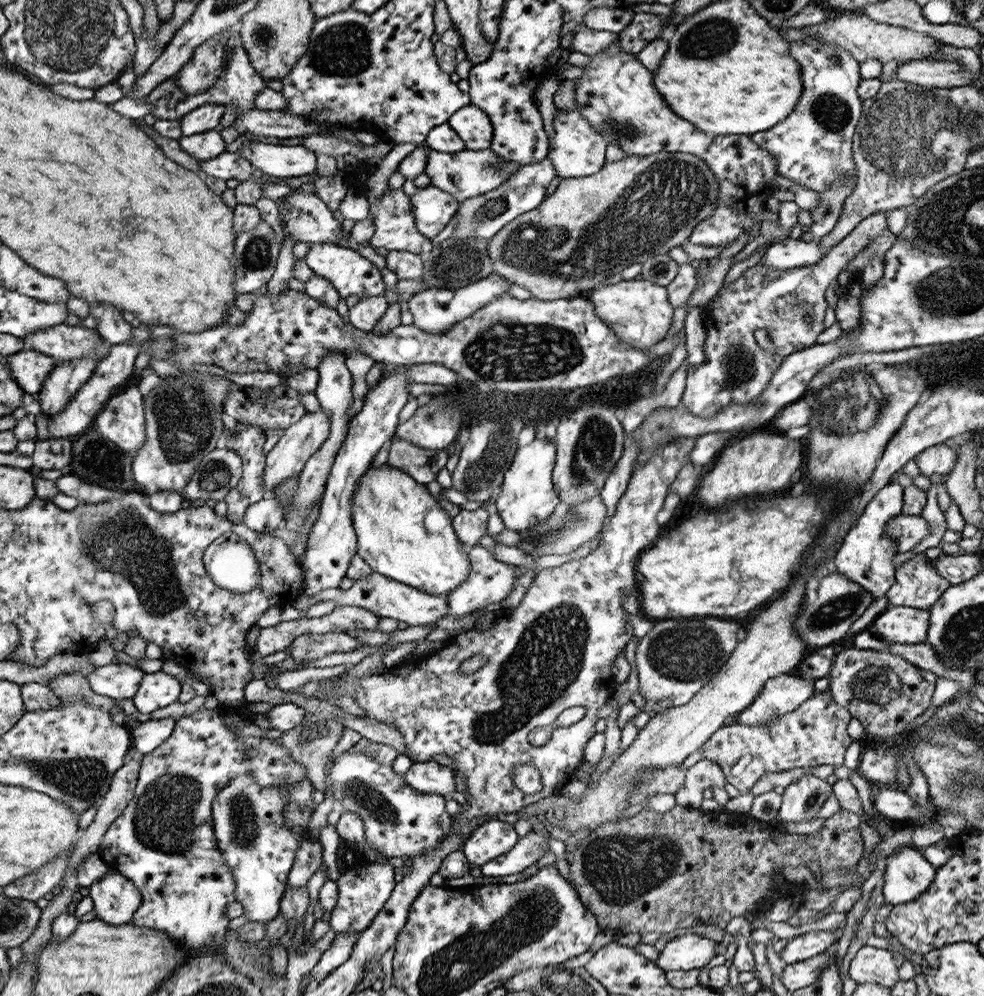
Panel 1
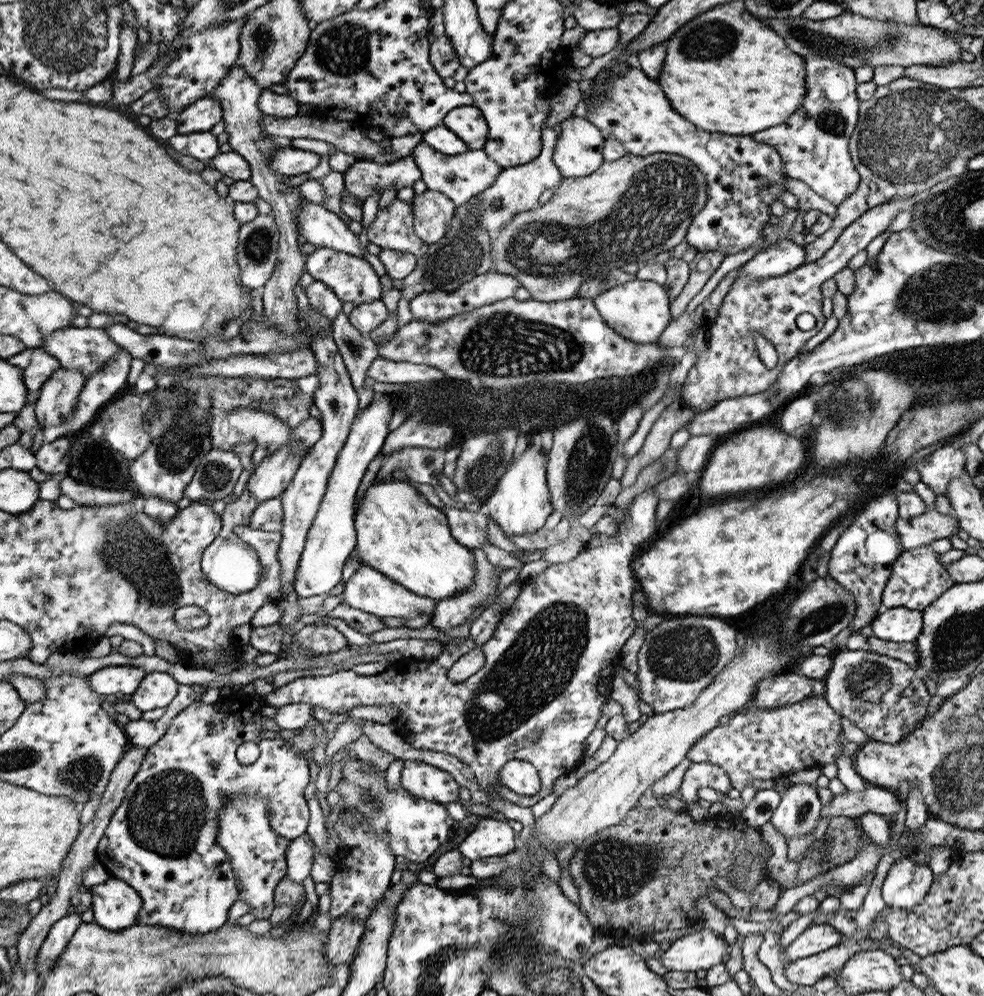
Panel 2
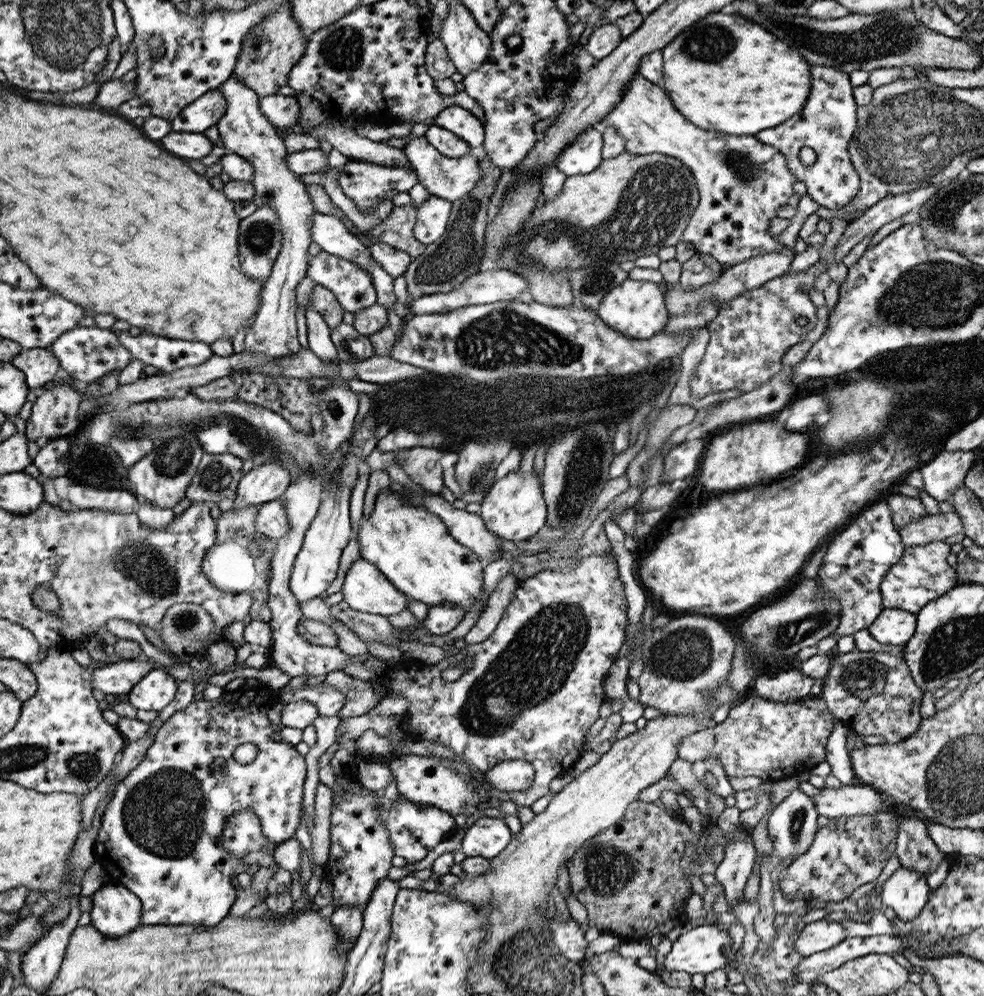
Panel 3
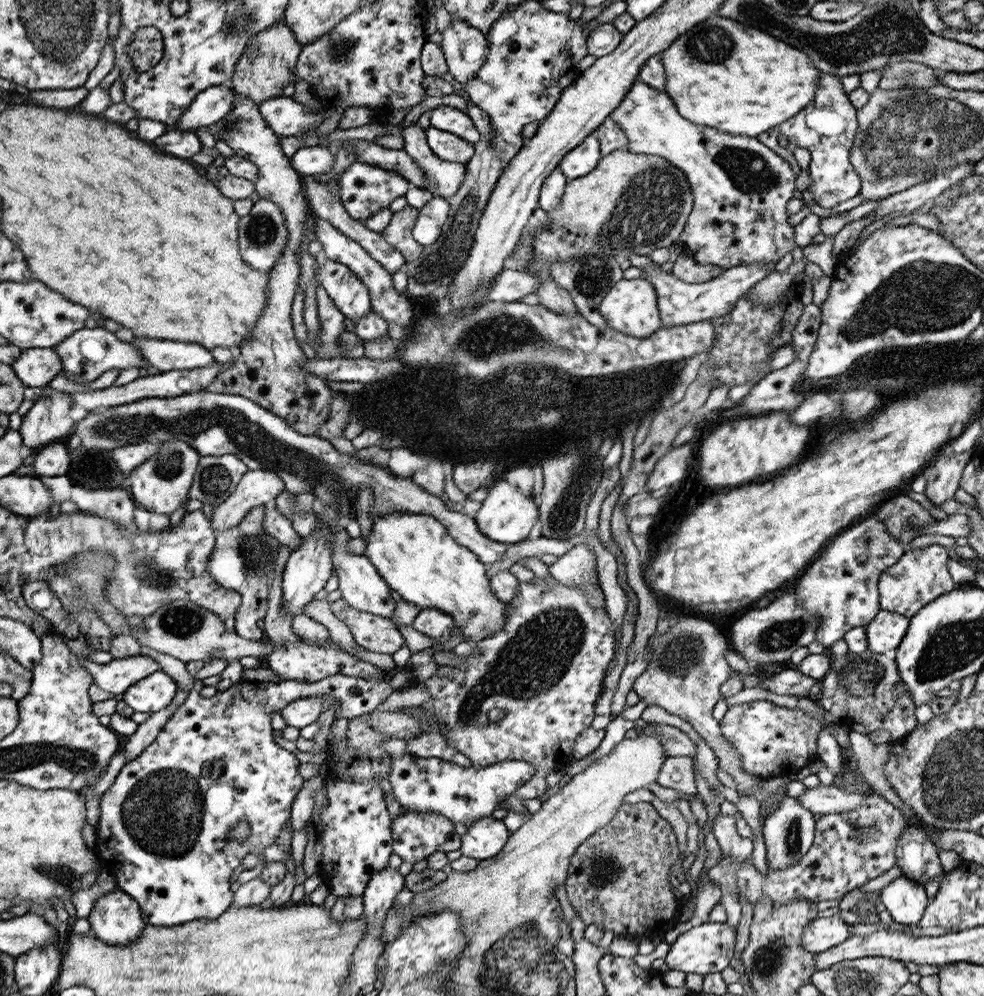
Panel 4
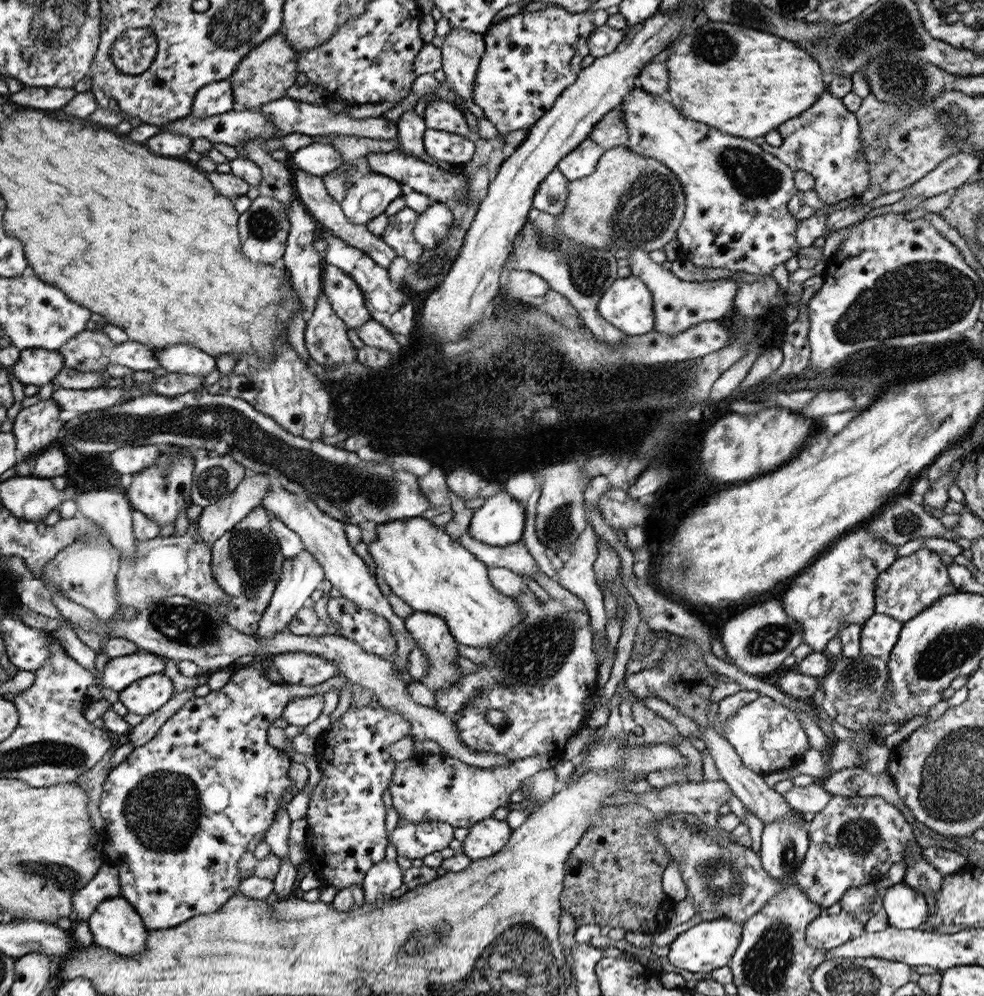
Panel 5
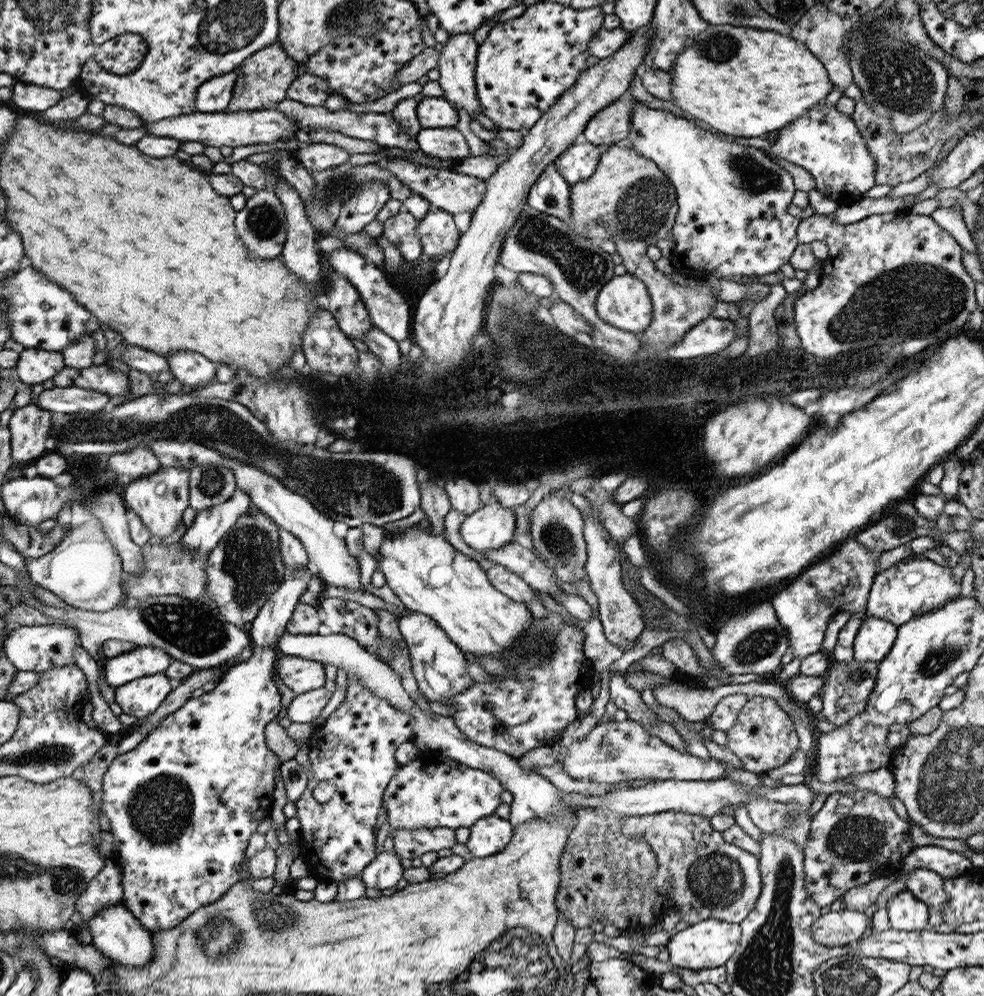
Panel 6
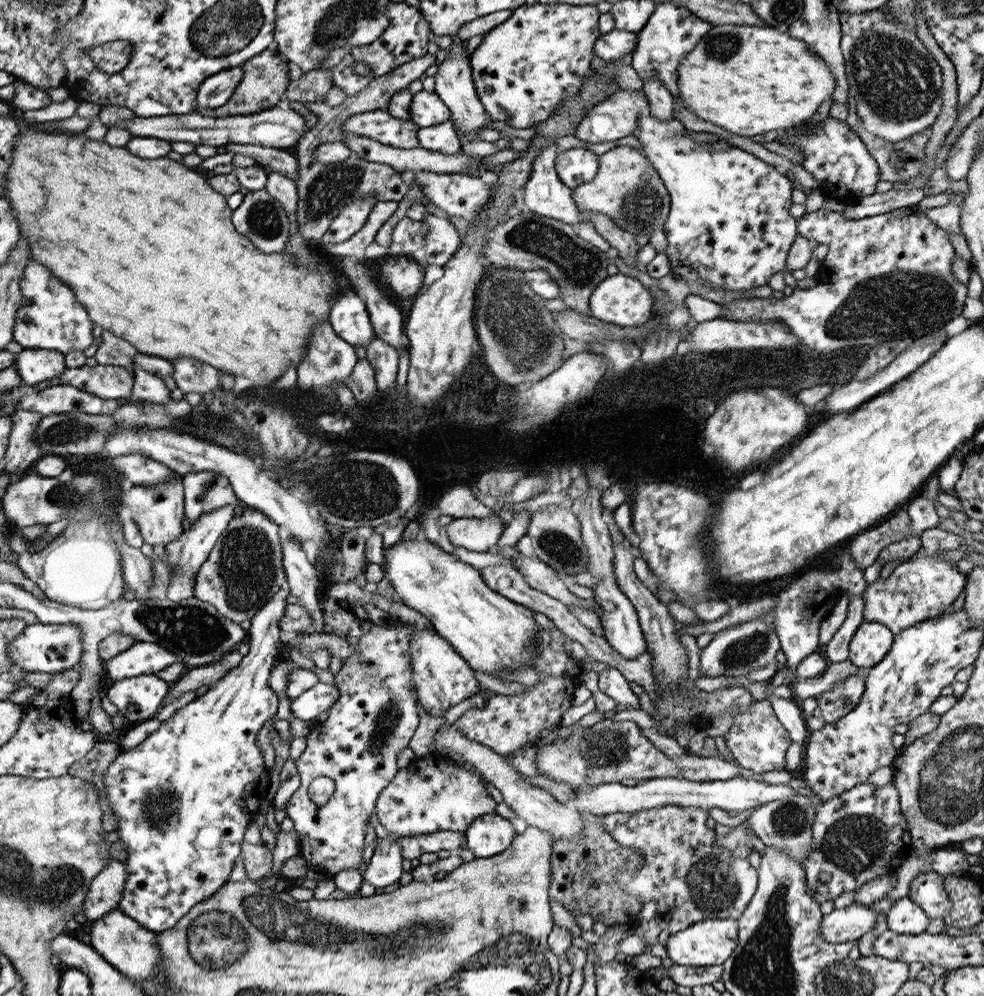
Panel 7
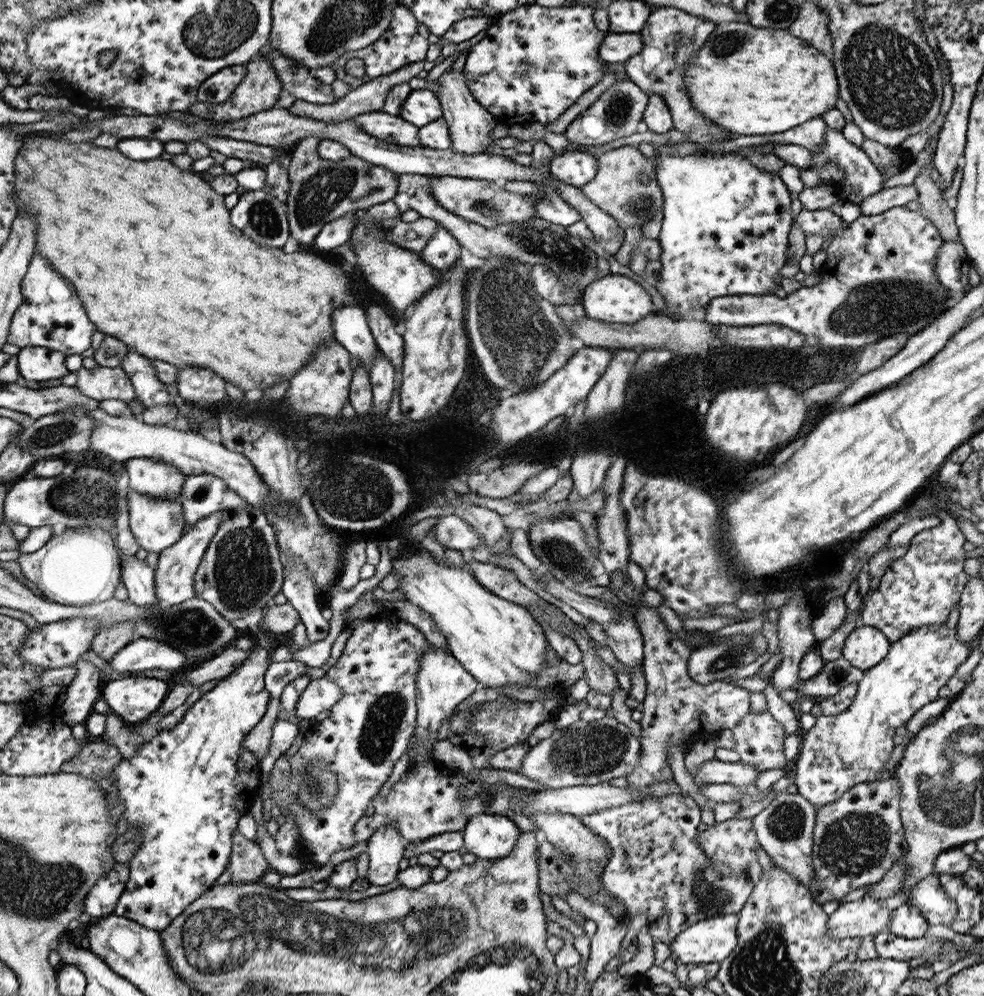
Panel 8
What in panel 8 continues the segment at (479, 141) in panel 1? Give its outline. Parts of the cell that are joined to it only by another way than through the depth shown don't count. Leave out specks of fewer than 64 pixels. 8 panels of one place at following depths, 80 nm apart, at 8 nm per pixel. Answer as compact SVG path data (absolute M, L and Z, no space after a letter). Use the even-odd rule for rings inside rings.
M412 90L407 102L401 106L399 118L422 128L444 118L443 105L439 96L430 90Z

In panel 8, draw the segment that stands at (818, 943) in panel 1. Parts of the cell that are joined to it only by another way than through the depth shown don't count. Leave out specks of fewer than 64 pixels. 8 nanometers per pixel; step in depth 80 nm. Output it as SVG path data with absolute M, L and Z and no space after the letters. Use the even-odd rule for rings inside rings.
M862 897L840 904L827 920L830 936L848 940L887 930L893 910L884 907L882 901L883 899Z

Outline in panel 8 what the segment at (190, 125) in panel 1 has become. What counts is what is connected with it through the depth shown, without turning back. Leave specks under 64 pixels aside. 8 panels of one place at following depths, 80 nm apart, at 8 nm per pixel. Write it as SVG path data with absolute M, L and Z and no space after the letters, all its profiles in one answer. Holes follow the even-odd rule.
M230 66L212 74L207 81L199 87L197 100L206 105L226 102L246 77L246 66Z

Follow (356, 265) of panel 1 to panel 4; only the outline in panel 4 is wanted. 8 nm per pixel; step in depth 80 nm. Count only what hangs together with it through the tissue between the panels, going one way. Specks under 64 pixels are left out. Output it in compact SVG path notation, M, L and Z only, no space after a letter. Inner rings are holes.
M327 259L315 273L319 286L329 294L345 318L355 322L371 311L367 286L348 265Z

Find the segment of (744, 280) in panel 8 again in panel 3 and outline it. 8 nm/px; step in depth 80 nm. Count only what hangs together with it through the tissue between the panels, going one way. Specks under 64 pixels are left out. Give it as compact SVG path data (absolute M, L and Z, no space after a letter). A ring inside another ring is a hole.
M639 73L635 74L635 78L626 87L623 100L593 128L604 130L612 127L619 130L626 139L626 150L629 153L665 154L682 161L691 170L696 179L696 187L700 191L700 200L688 226L681 234L681 240L690 242L697 252L709 254L716 262L731 267L760 254L778 252L783 247L780 235L768 233L768 224L782 207L788 205L788 199L795 194L793 188L797 178L787 167L785 156L778 149L760 142L755 135L720 134L716 130L702 130L690 124L674 108L674 103L670 102L670 97L662 87L639 76Z

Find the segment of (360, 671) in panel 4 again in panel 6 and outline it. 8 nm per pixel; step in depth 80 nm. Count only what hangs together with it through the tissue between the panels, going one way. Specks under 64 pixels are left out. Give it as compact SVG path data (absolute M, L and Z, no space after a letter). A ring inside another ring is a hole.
M281 655L278 673L282 682L298 695L324 687L326 682L326 671L322 662L299 656Z

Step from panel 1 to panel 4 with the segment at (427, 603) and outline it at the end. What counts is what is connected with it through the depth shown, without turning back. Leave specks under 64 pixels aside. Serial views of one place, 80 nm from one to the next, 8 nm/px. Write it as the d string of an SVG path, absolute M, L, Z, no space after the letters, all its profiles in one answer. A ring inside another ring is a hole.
M343 519L336 527L336 536L332 540L332 565L334 565L334 576L338 577L338 590L342 593L342 599L348 602L349 606L372 615L386 619L392 619L397 602L390 595L390 587L380 577L376 568L370 560L363 555L348 554L348 536L344 530L347 520Z

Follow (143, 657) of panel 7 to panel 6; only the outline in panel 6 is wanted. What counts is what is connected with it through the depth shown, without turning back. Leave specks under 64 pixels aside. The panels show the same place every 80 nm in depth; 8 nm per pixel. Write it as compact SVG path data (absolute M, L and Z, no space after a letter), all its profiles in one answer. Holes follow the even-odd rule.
M153 646L134 647L120 656L105 660L102 673L108 686L118 688L138 678L165 673L172 658Z

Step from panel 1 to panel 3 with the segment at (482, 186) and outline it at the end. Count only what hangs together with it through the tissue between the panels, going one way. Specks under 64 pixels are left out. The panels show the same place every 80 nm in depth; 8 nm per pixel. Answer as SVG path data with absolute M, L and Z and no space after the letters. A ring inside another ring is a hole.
M425 136L407 142L403 150L411 159L411 165L417 173L419 182L423 184L430 195L452 202L460 197L466 197L483 180L483 169L480 165L480 157L478 157L480 151L473 151L460 158L448 158L440 154L440 151L432 146Z

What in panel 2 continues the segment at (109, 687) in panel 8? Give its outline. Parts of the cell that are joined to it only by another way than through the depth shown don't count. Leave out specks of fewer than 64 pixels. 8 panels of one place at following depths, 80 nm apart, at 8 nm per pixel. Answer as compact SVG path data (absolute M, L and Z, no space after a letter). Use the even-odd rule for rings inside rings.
M152 672L140 682L132 695L132 700L141 712L166 708L178 692L178 682L164 672Z

